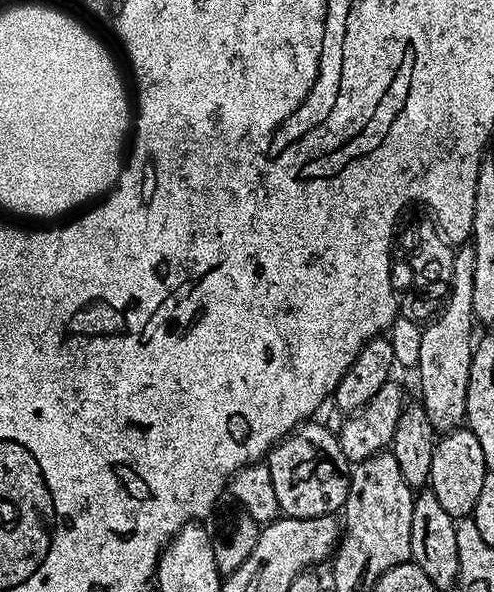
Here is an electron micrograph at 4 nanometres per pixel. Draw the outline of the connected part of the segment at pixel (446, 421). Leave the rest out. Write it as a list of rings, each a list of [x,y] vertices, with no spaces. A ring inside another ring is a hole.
[[[463,244],[456,249],[453,254],[452,274],[449,281],[449,289],[451,288],[451,295],[447,298],[447,307],[438,311],[437,317],[423,330],[421,336],[421,352],[420,360],[417,367],[417,374],[419,374],[419,394],[421,403],[425,410],[425,415],[429,416],[429,423],[437,432],[450,432],[458,430],[464,425],[467,416],[467,393],[469,392],[469,372],[471,371],[471,355],[473,353],[473,338],[471,342],[471,322],[473,323],[473,276],[475,275],[475,248],[471,244]]]

